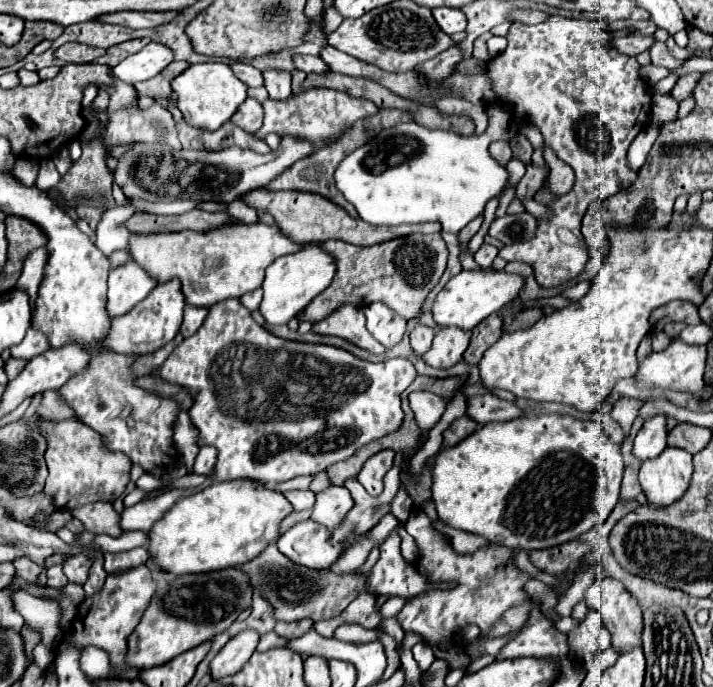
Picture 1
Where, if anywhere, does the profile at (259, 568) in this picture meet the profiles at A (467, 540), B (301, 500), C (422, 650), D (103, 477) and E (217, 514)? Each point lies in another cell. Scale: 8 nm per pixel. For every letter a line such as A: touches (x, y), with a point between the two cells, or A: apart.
A: apart
B: apart
C: apart
D: apart
E: touches (256, 555)

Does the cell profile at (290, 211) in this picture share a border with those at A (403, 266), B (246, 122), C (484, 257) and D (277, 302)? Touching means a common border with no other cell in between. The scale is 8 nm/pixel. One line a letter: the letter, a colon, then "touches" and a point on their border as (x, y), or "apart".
A: touches (380, 242)
B: apart
C: apart
D: touches (311, 242)

